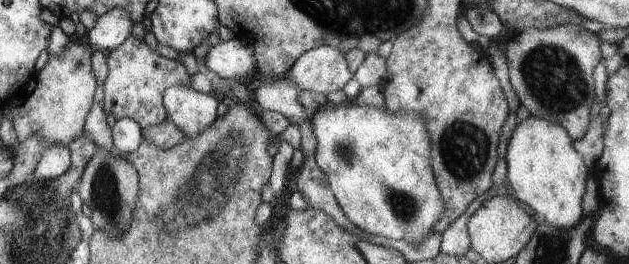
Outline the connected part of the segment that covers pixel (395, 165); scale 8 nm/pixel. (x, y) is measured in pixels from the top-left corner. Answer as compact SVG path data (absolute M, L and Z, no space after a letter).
M340 104L316 110L310 118L312 136L316 140L316 166L324 174L332 196L344 218L360 232L384 236L388 240L406 240L420 244L432 234L432 226L442 218L446 206L436 188L432 170L432 148L424 120L414 112L388 112L374 106Z

